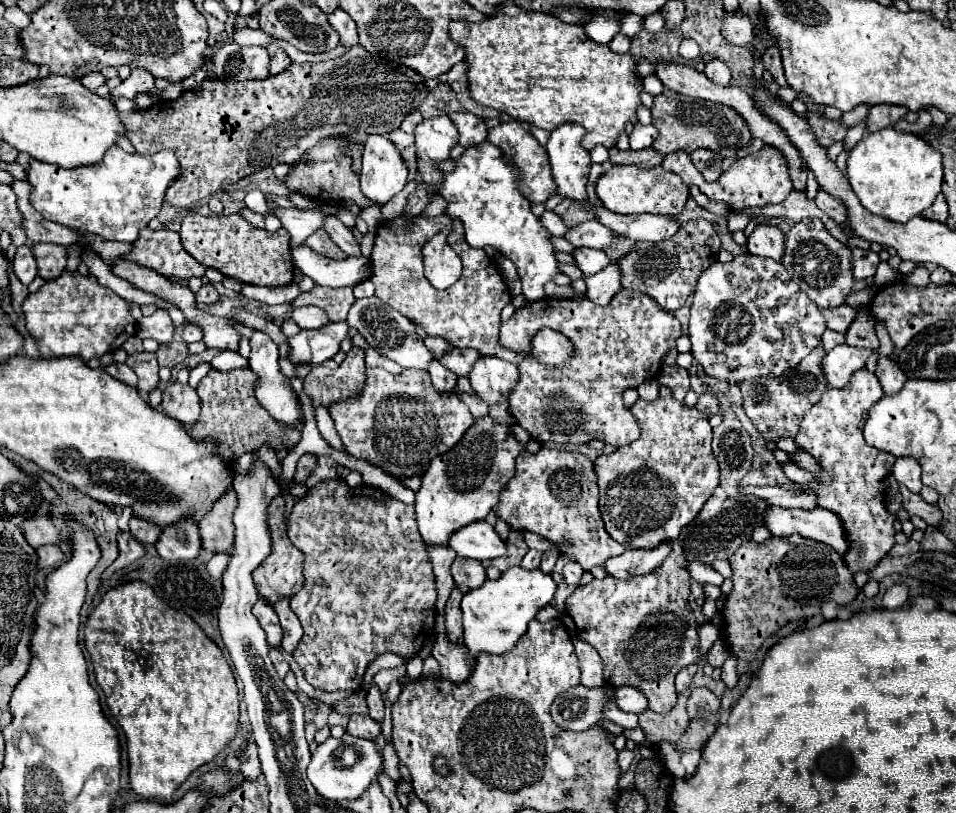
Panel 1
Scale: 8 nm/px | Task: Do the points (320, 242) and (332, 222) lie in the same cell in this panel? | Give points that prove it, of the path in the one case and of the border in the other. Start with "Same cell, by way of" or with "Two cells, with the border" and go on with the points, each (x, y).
Two cells, with the border (322, 230), (348, 256)

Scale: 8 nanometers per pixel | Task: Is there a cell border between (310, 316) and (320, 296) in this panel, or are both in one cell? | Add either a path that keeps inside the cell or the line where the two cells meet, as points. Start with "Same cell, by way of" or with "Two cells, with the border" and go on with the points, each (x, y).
Two cells, with the border (293, 310), (304, 306), (315, 306), (319, 309), (323, 309), (323, 311), (327, 314), (328, 320), (330, 322)

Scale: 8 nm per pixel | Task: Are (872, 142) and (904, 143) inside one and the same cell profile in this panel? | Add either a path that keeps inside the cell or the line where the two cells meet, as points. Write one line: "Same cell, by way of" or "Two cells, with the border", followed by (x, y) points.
Same cell, by way of (896, 153)

